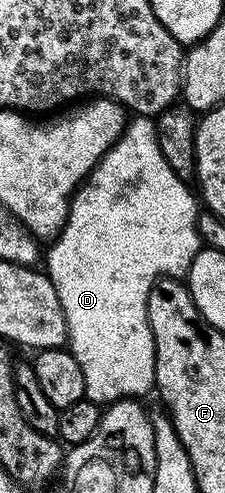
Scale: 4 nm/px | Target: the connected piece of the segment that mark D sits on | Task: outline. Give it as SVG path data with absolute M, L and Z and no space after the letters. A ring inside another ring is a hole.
M132 117L127 120L124 132L120 139L100 159L100 164L92 170L92 174L84 180L76 189L72 197L72 204L66 217L66 225L60 230L60 234L51 240L49 249L46 251L46 274L51 279L54 289L58 293L58 301L62 305L62 313L66 317L68 326L67 346L72 355L82 365L82 377L86 377L86 398L91 403L111 405L119 403L121 399L141 397L156 386L156 354L154 353L154 337L148 324L148 298L150 289L162 278L183 280L187 276L194 257L202 249L200 234L196 228L196 217L198 214L198 199L188 188L189 184L170 169L166 157L162 157L162 149L158 149L158 137L156 136L156 121L152 117Z

